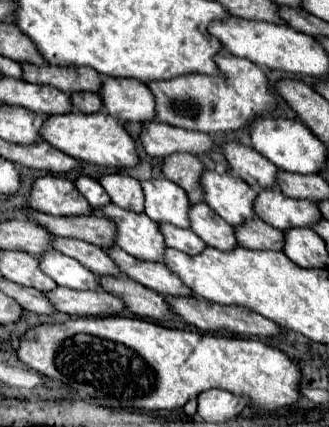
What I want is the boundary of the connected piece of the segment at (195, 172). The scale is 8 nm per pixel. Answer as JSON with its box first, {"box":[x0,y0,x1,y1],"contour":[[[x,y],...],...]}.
{"box":[162,154,204,204],"contour":[[[174,154],[162,162],[162,174],[176,182],[184,192],[188,194],[190,204],[202,202],[202,190],[200,190],[200,174],[204,172],[202,162],[194,154]]]}

